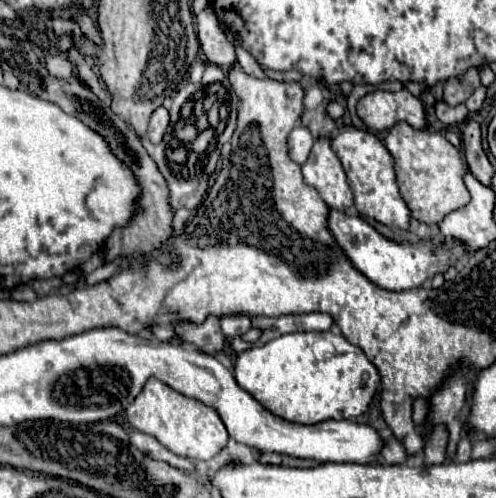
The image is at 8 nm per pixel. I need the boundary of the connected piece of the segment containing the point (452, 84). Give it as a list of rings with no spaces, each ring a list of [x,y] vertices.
[[[469,68],[469,72],[457,76],[457,80],[447,80],[445,82],[445,90],[443,90],[443,100],[449,106],[457,106],[461,102],[465,102],[475,88],[479,88],[479,70],[477,68]]]

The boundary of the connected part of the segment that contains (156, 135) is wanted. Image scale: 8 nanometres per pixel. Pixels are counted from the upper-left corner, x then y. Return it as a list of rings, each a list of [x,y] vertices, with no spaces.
[[[159,106],[159,108],[151,114],[149,128],[147,128],[147,138],[149,138],[153,144],[157,144],[157,142],[163,138],[167,126],[169,126],[169,110],[167,110],[165,106]]]

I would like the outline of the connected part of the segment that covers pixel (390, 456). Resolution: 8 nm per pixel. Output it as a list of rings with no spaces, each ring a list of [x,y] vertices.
[[[393,436],[385,438],[385,444],[381,448],[381,454],[385,456],[387,464],[399,464],[399,462],[405,462],[409,458],[407,452],[405,452],[405,448]]]

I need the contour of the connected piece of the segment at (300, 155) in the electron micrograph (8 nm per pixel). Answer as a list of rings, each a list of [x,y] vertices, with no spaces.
[[[297,126],[291,130],[291,134],[289,134],[289,156],[293,162],[305,164],[305,160],[309,158],[311,146],[313,146],[313,136],[307,128]]]

